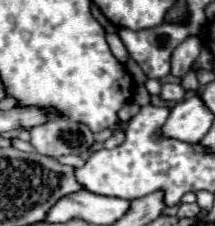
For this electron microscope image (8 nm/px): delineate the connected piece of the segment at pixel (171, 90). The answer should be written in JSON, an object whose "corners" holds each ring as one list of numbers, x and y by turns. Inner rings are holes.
{"corners":[[164,83,162,85,162,91,160,91,160,99,164,99,164,101,180,101,182,97,184,97,184,89,182,89,182,85,178,85,178,83]]}

